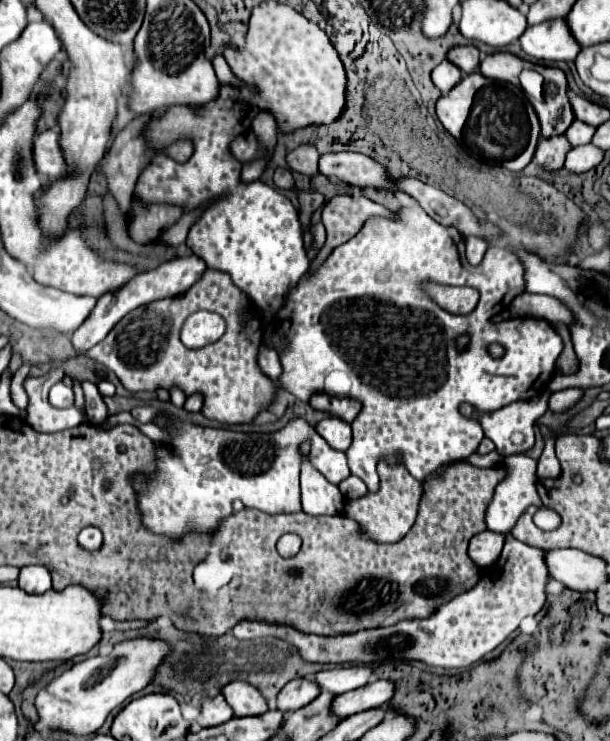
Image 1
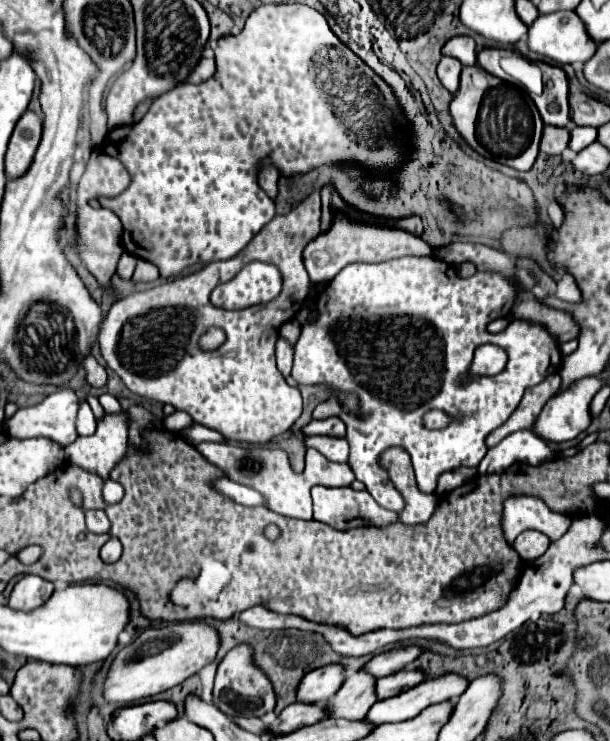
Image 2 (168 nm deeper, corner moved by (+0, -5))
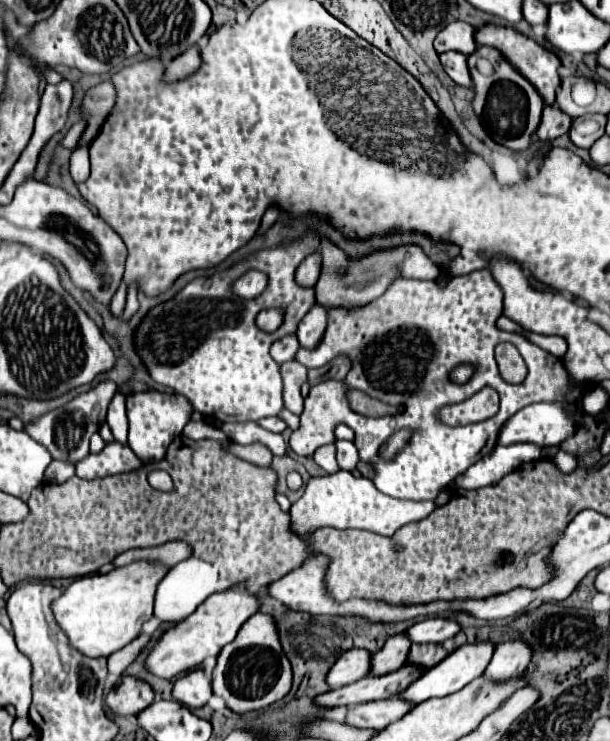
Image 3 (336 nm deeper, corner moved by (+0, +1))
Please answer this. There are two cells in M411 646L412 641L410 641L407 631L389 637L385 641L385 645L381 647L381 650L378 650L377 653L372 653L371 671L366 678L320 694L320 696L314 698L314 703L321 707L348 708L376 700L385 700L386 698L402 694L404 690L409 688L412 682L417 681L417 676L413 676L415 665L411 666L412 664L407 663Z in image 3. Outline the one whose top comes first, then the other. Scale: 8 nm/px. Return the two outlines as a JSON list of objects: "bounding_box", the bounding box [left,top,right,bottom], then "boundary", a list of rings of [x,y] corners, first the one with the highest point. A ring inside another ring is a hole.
[{"bounding_box":[368,631,412,676],"boundary":[[[407,631],[400,632],[389,637],[385,645],[372,653],[372,666],[368,676],[379,676],[394,672],[407,663],[409,652],[412,646]]]},{"bounding_box":[314,663,417,708],"boundary":[[[406,663],[394,672],[375,677],[367,675],[353,684],[331,689],[314,698],[314,703],[321,707],[348,708],[398,696],[417,681],[417,676],[413,676],[415,665],[411,665]]]}]

